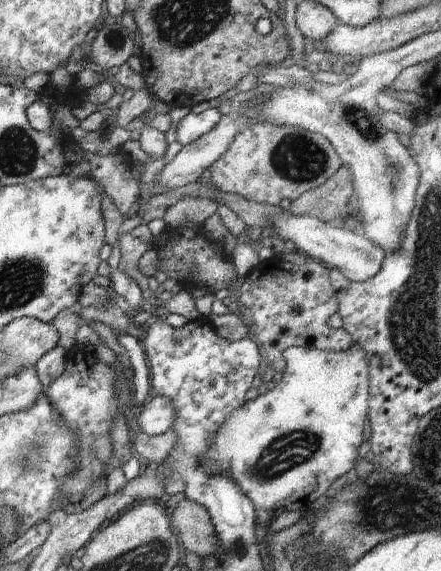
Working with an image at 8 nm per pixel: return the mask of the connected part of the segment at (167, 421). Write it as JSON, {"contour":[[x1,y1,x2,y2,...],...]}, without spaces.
{"contour":[[155,396,138,410,140,431,147,436,159,436,174,425,174,406,162,396]]}

